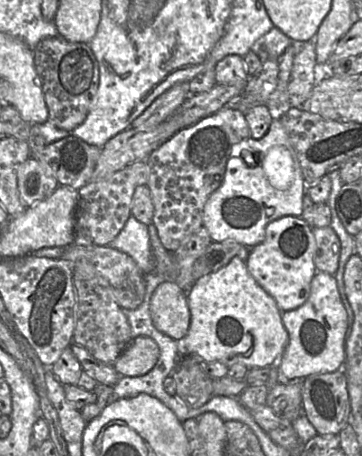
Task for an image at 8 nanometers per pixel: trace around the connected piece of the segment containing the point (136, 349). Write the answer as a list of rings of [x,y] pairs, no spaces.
[[[138,336],[120,354],[114,368],[121,376],[142,376],[157,363],[158,344],[148,336]]]

